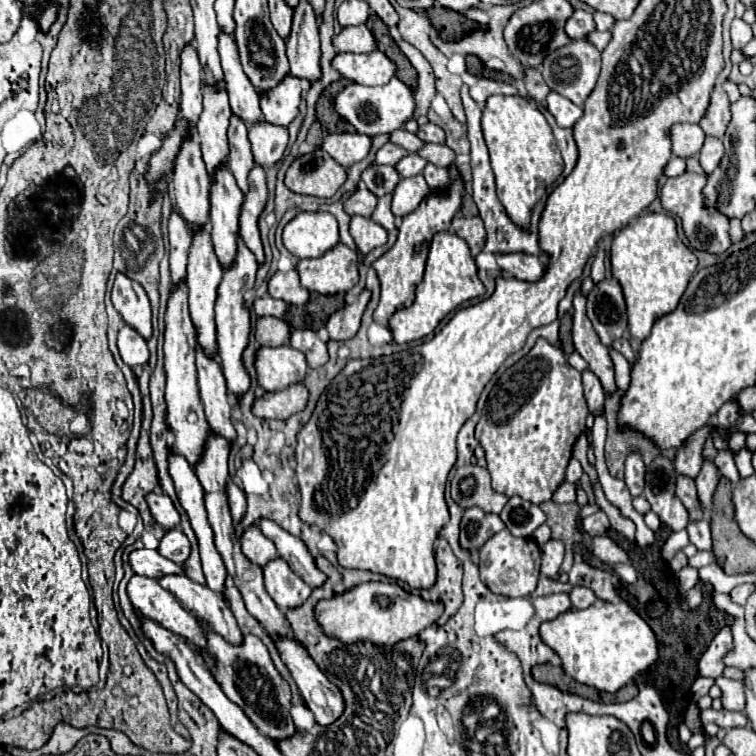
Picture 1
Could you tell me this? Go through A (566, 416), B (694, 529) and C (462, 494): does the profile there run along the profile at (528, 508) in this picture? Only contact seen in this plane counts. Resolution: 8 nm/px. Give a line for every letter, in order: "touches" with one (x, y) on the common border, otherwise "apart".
A: touches (525, 500)
B: apart
C: touches (503, 506)

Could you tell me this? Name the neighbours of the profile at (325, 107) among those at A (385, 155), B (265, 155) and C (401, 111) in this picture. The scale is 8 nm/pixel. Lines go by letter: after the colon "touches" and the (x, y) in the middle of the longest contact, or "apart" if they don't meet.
A: apart
B: apart
C: touches (339, 114)

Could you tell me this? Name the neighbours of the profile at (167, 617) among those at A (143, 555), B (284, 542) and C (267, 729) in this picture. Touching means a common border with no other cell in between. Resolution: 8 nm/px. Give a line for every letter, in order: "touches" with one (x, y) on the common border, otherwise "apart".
A: touches (146, 576)
B: apart
C: touches (204, 636)

